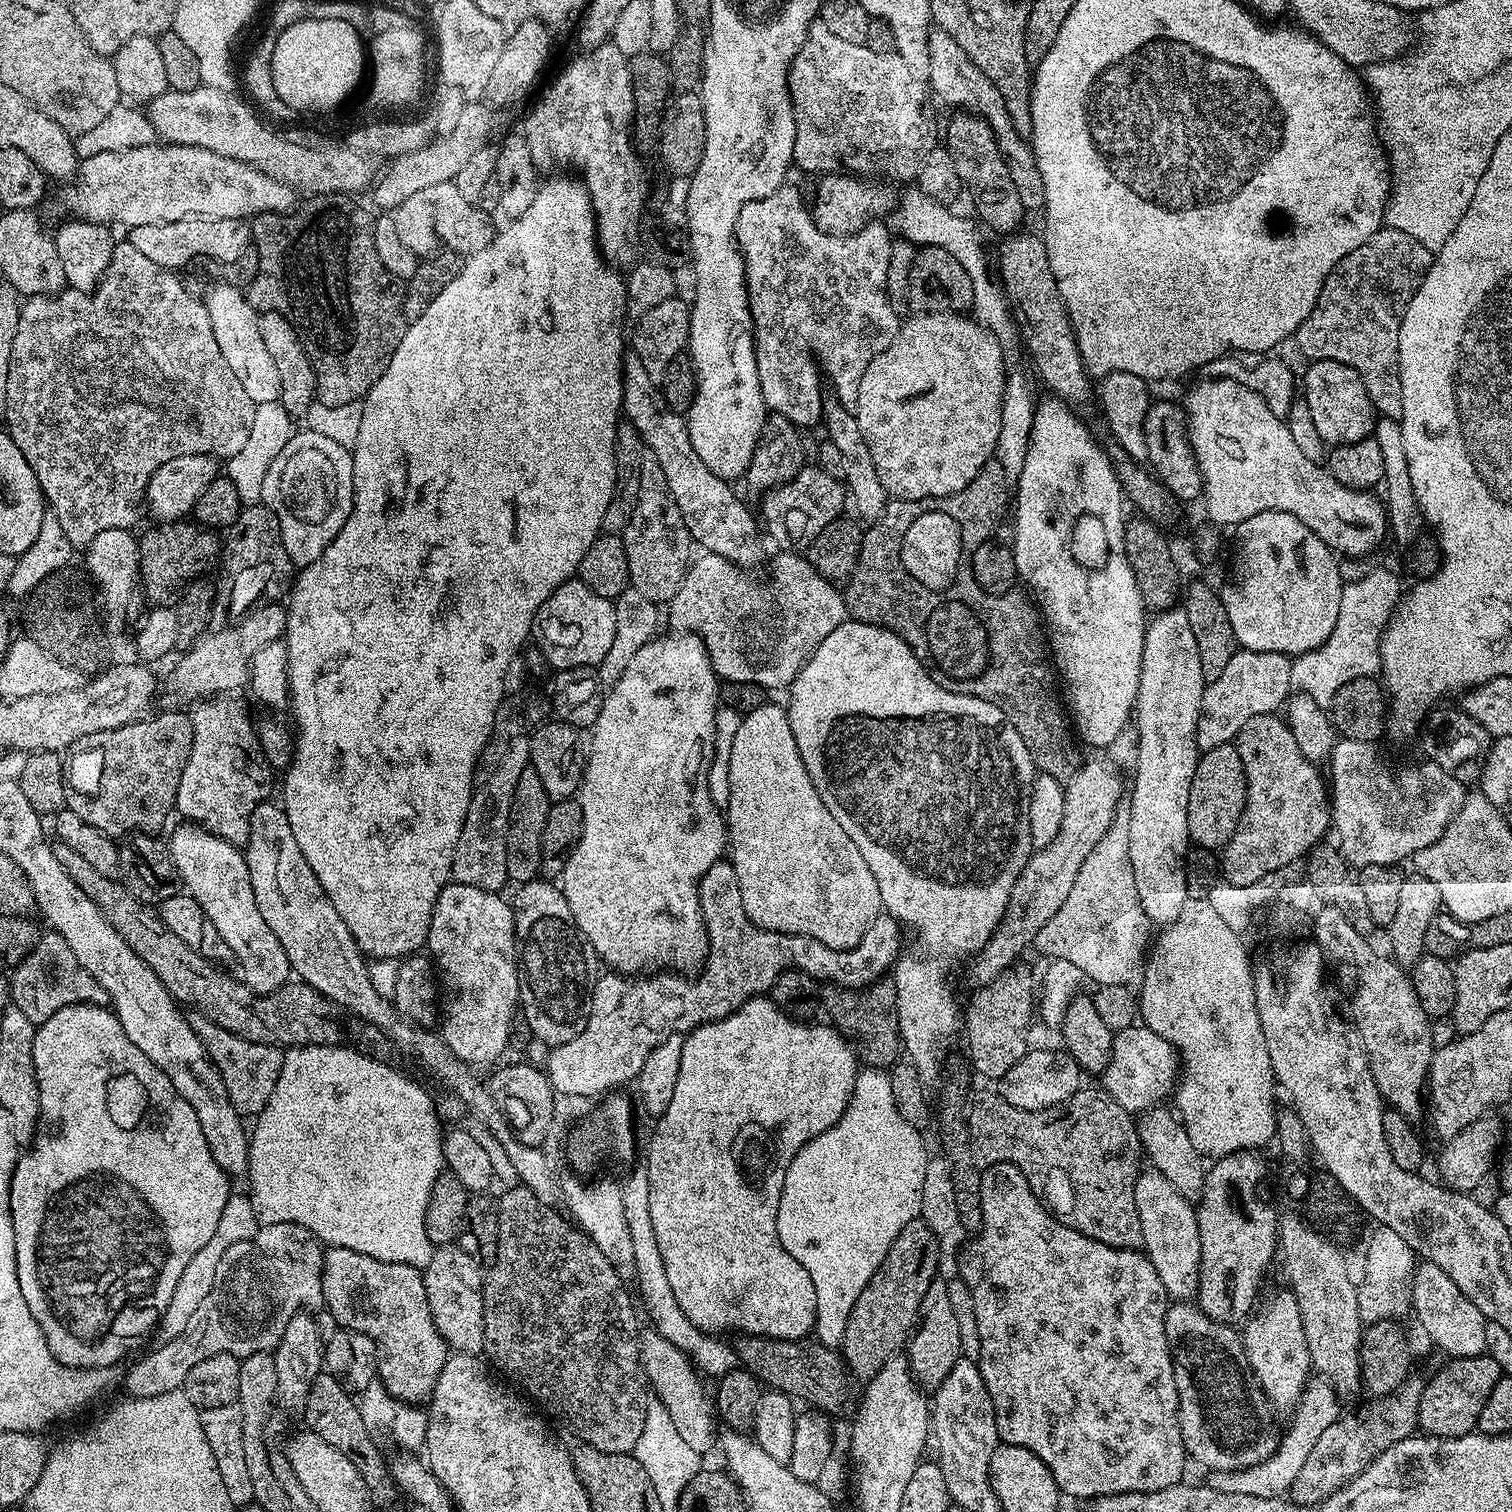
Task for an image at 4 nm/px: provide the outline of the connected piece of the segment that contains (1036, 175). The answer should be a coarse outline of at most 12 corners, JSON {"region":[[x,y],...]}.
{"region":[[933,31],[926,76],[953,109],[981,116],[1025,209],[1046,190],[1031,143],[998,86],[950,33]]}

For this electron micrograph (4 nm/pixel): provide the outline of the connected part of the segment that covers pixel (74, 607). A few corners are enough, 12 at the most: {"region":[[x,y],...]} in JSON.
{"region":[[58,569],[26,598],[27,635],[81,674],[109,667],[90,580]]}

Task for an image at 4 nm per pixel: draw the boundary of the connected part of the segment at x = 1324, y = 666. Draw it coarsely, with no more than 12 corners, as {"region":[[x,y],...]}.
{"region":[[1399,578],[1349,579],[1326,642],[1292,660],[1297,693],[1331,705],[1381,671]]}

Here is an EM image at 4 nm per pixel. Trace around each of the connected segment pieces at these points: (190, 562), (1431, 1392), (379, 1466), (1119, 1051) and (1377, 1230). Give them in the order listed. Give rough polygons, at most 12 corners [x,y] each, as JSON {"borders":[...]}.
{"borders":[[[188,518],[138,540],[140,583],[172,606],[217,567],[222,540]],[[1487,1354],[1449,1359],[1427,1377],[1421,1433],[1471,1436],[1502,1379]],[[321,1371],[302,1413],[307,1431],[340,1450],[380,1500],[398,1496],[390,1464],[359,1403]],[[1143,1026],[1112,1038],[1102,1087],[1126,1111],[1173,1095],[1182,1065]],[[1373,1227],[1358,1276],[1369,1324],[1407,1311],[1414,1253],[1392,1228]]]}

